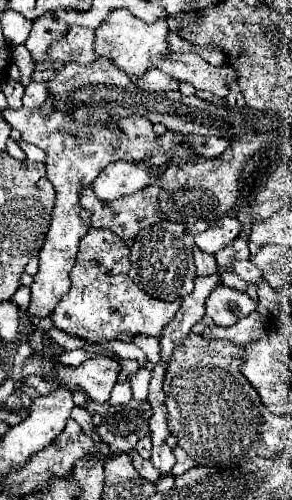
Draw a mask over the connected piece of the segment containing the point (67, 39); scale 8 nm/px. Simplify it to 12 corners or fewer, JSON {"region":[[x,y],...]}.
{"region":[[88,28],[68,32],[48,52],[48,60],[34,62],[34,72],[56,60],[94,62],[94,32]]}

